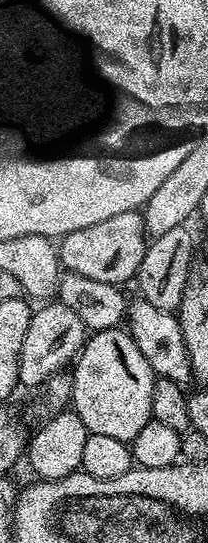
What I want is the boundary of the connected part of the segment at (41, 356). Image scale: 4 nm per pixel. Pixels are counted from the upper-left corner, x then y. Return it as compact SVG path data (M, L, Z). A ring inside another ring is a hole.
M47 302L36 307L31 313L29 330L25 330L25 342L21 342L21 354L19 355L19 382L25 389L35 388L47 383L51 376L60 375L63 368L72 363L78 357L79 352L87 343L89 330L69 310L69 306L58 302Z

